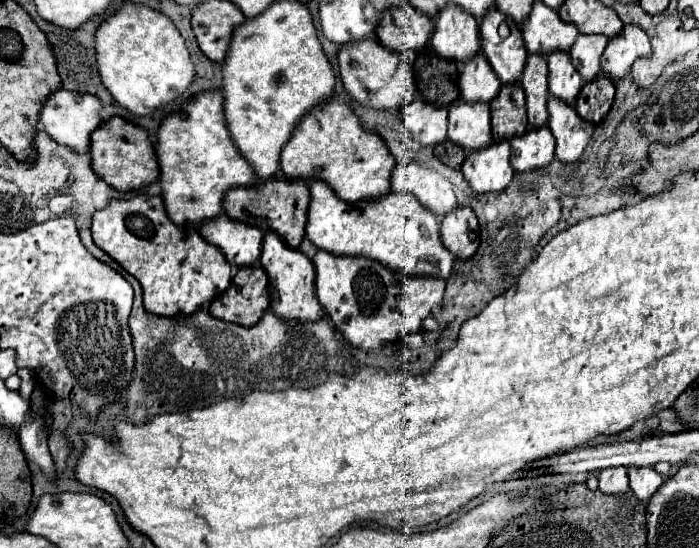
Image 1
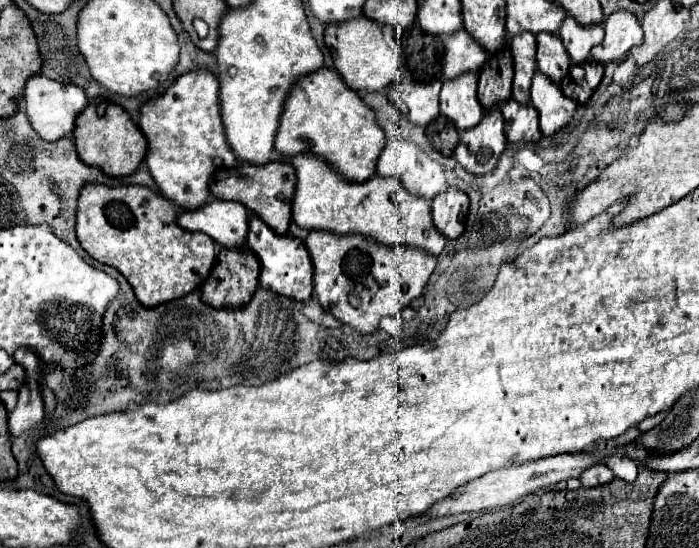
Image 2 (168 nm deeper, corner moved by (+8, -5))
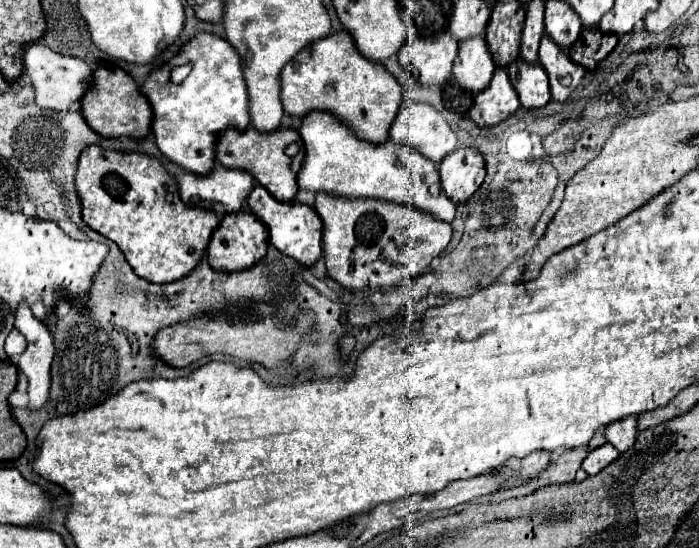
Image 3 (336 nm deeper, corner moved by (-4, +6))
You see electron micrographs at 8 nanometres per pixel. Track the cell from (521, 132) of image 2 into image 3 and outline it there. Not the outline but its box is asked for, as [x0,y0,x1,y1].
[508,58,552,110]

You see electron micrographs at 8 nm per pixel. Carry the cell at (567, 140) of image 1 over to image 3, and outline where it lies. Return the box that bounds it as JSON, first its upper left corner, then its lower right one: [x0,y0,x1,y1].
[538,36,586,102]

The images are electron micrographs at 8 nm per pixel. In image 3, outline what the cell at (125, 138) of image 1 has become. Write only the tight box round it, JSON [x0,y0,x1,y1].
[80,66,152,140]

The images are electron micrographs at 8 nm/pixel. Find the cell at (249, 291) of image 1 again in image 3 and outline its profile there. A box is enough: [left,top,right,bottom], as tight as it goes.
[208,212,268,272]

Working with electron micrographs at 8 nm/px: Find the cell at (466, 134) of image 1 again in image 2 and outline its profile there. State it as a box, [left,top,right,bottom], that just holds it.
[440,73,482,133]

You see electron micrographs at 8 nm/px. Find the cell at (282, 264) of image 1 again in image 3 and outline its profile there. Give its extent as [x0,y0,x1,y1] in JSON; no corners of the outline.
[248,186,322,268]

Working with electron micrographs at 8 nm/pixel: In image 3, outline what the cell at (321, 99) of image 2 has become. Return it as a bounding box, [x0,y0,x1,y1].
[282,34,402,144]

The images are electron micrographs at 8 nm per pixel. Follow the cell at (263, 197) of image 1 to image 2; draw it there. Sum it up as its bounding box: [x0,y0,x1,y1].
[210,161,296,235]

